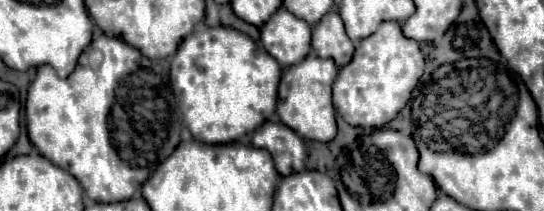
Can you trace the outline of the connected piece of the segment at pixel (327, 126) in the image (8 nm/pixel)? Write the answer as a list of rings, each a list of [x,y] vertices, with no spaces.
[[[310,53],[304,61],[298,65],[288,67],[282,73],[280,87],[278,87],[278,117],[284,125],[290,125],[300,137],[314,139],[314,141],[330,141],[336,135],[336,117],[334,117],[334,105],[330,87],[334,83],[334,77],[338,73],[338,67],[330,59],[316,57]]]

